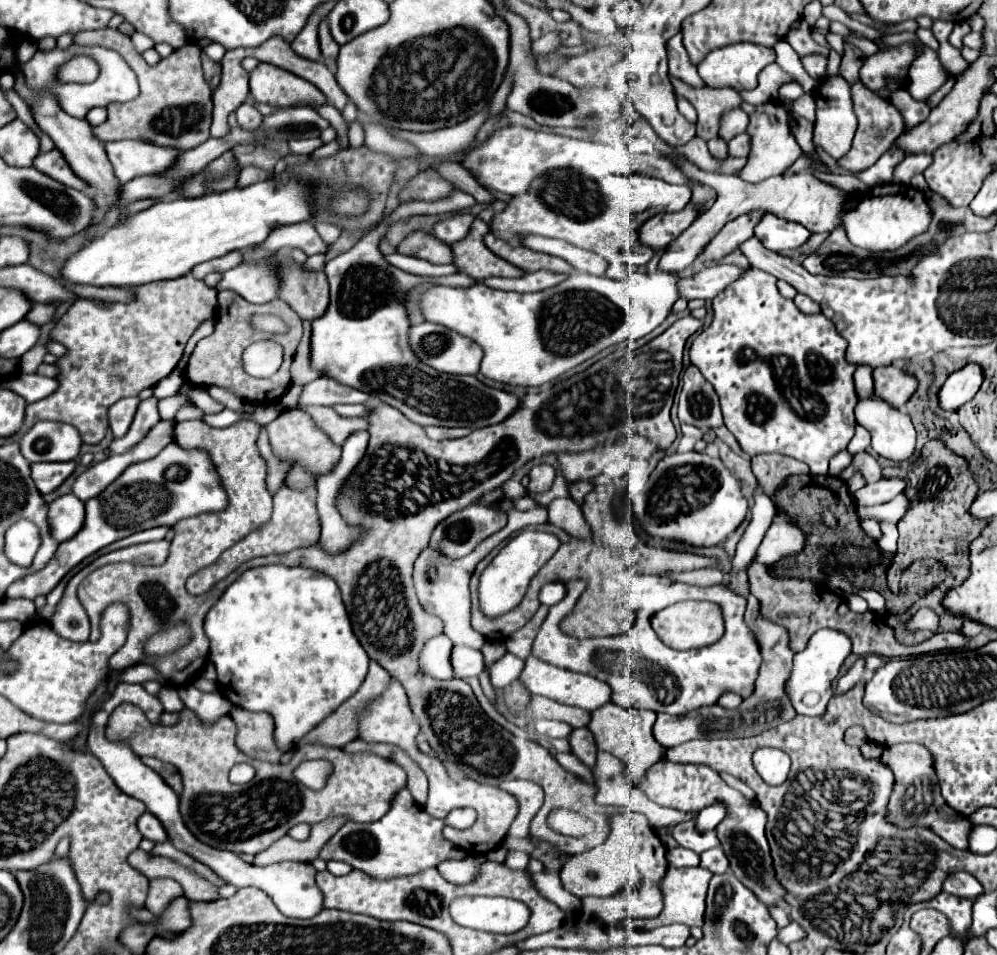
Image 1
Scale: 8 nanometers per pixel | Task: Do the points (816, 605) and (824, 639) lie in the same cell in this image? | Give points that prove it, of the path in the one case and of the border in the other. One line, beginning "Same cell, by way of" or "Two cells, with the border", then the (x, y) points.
Two cells, with the border (794, 653), (803, 651), (808, 644), (809, 638), (815, 632), (822, 629), (836, 630), (847, 635), (848, 639), (851, 639), (852, 652)

